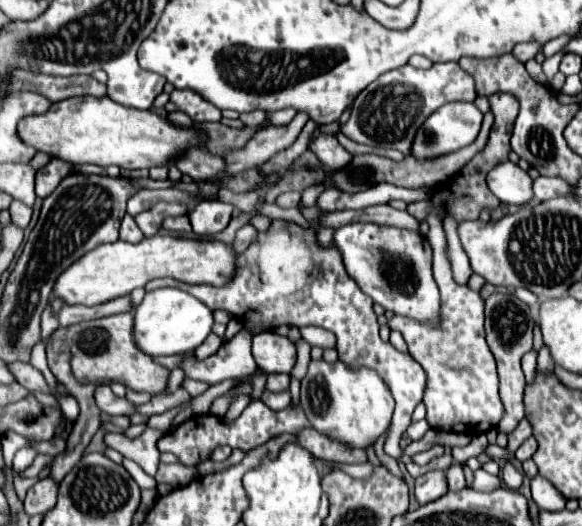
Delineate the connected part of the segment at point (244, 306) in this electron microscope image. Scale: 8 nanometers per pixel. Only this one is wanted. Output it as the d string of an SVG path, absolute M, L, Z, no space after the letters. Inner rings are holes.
M273 220L269 230L257 244L257 256L249 262L245 254L243 258L239 256L235 260L235 272L227 284L219 288L211 284L191 286L171 278L157 278L151 280L145 286L145 290L149 292L163 286L185 290L203 304L207 304L207 308L221 308L231 312L235 318L243 320L243 330L235 334L231 340L223 342L223 346L213 356L205 360L197 360L189 354L183 356L179 368L185 372L185 378L217 384L227 378L243 378L253 374L257 364L251 358L251 330L255 326L261 326L263 330L273 330L279 326L321 326L337 336L339 362L353 370L371 368L389 386L391 396L395 400L395 414L383 450L395 460L403 456L399 440L411 426L411 414L415 410L415 404L419 404L423 398L425 372L409 354L401 354L389 342L383 342L379 338L379 324L373 312L373 300L367 294L363 294L357 282L347 274L335 244L327 248L319 246L315 228L301 228L295 222Z

